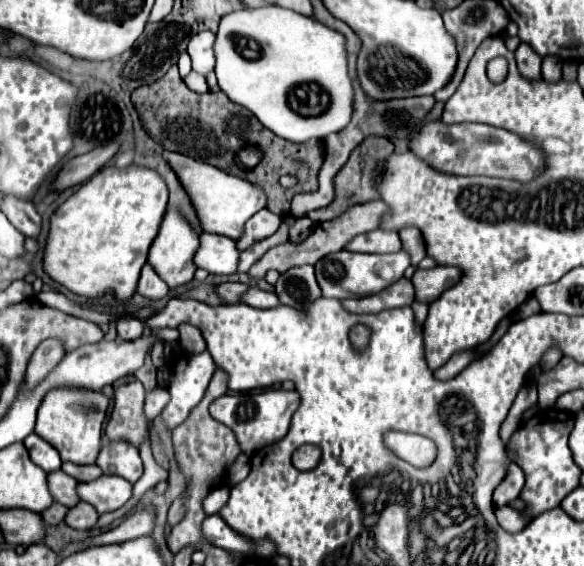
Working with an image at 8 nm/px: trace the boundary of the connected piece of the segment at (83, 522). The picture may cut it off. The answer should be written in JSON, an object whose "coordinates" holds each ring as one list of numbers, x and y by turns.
{"coordinates":[[79,501,77,505,73,505,67,515,65,515,65,523,73,529,91,529,95,523,97,523,97,517,95,515,95,509,83,501]]}

